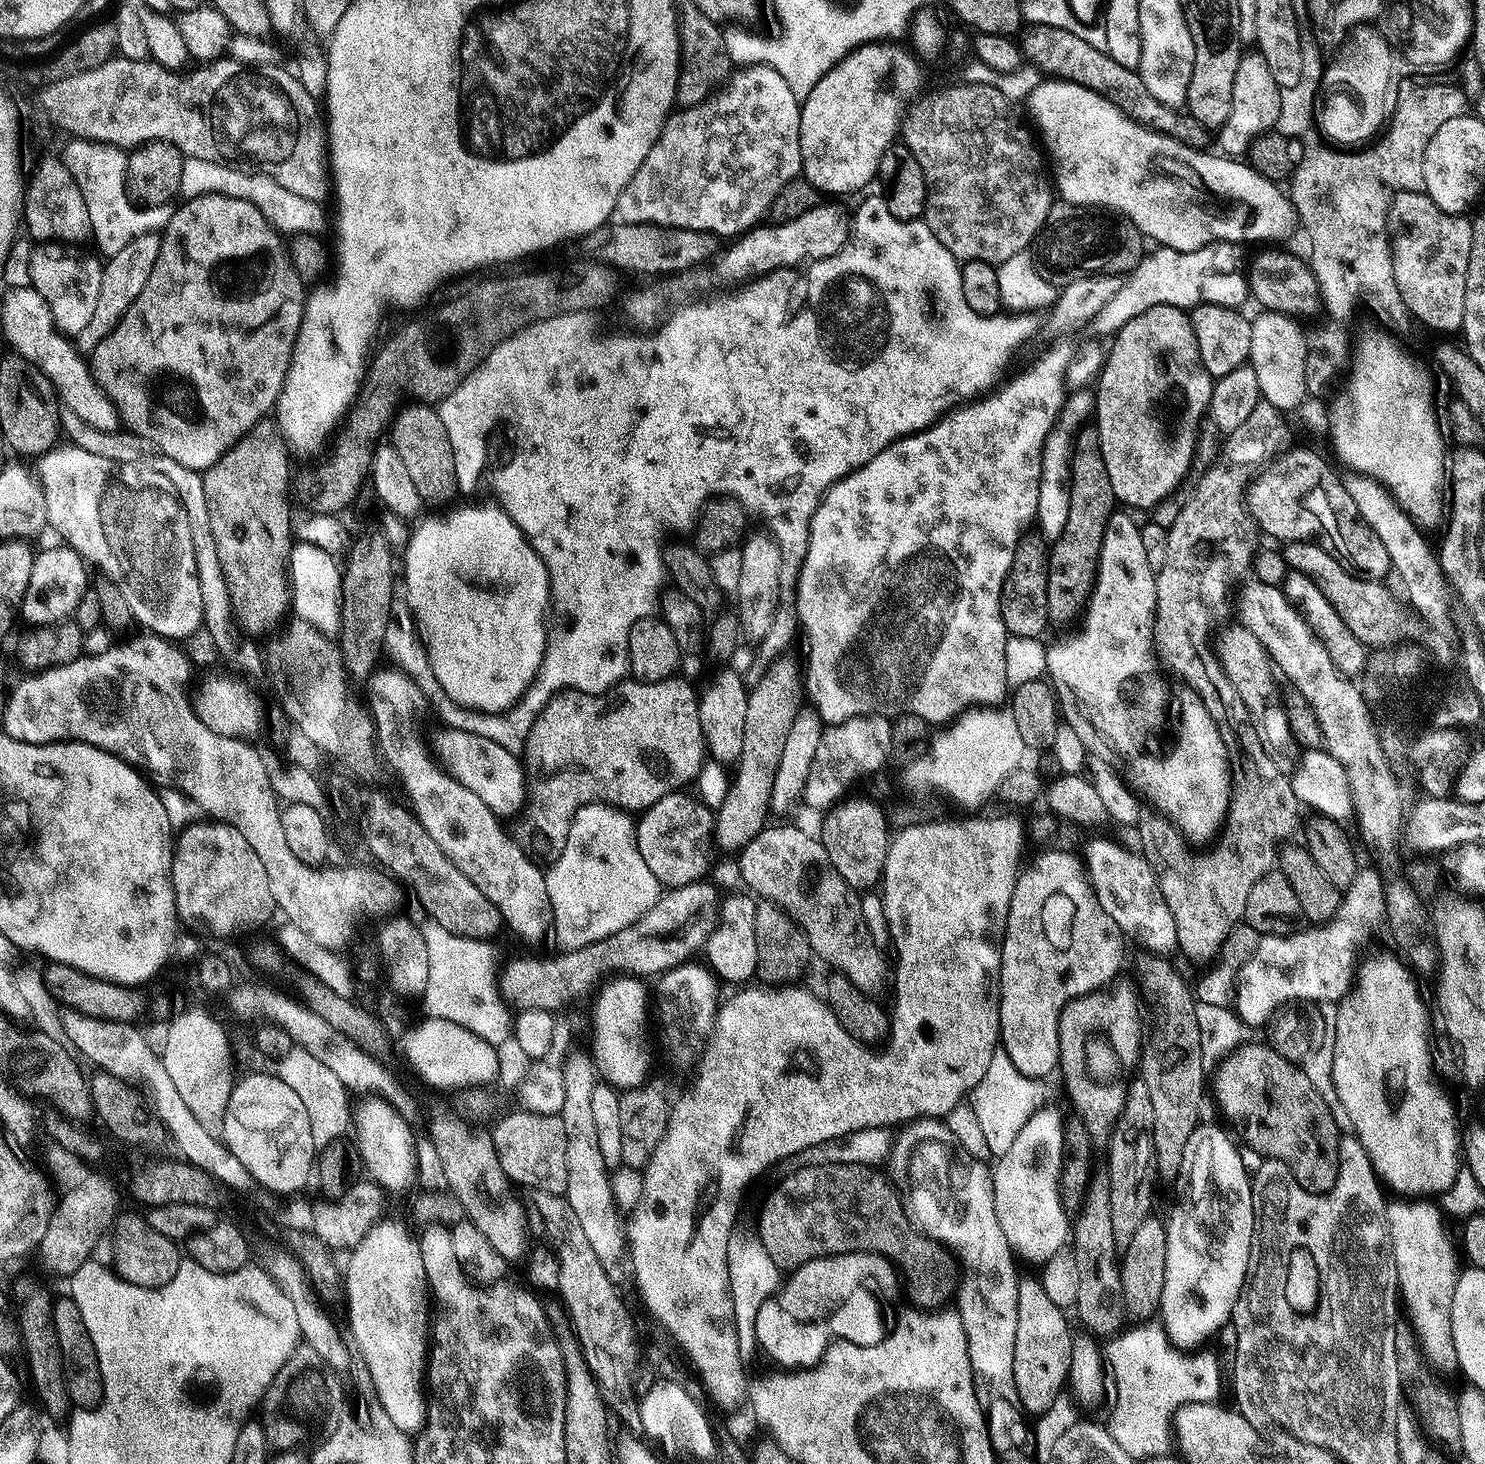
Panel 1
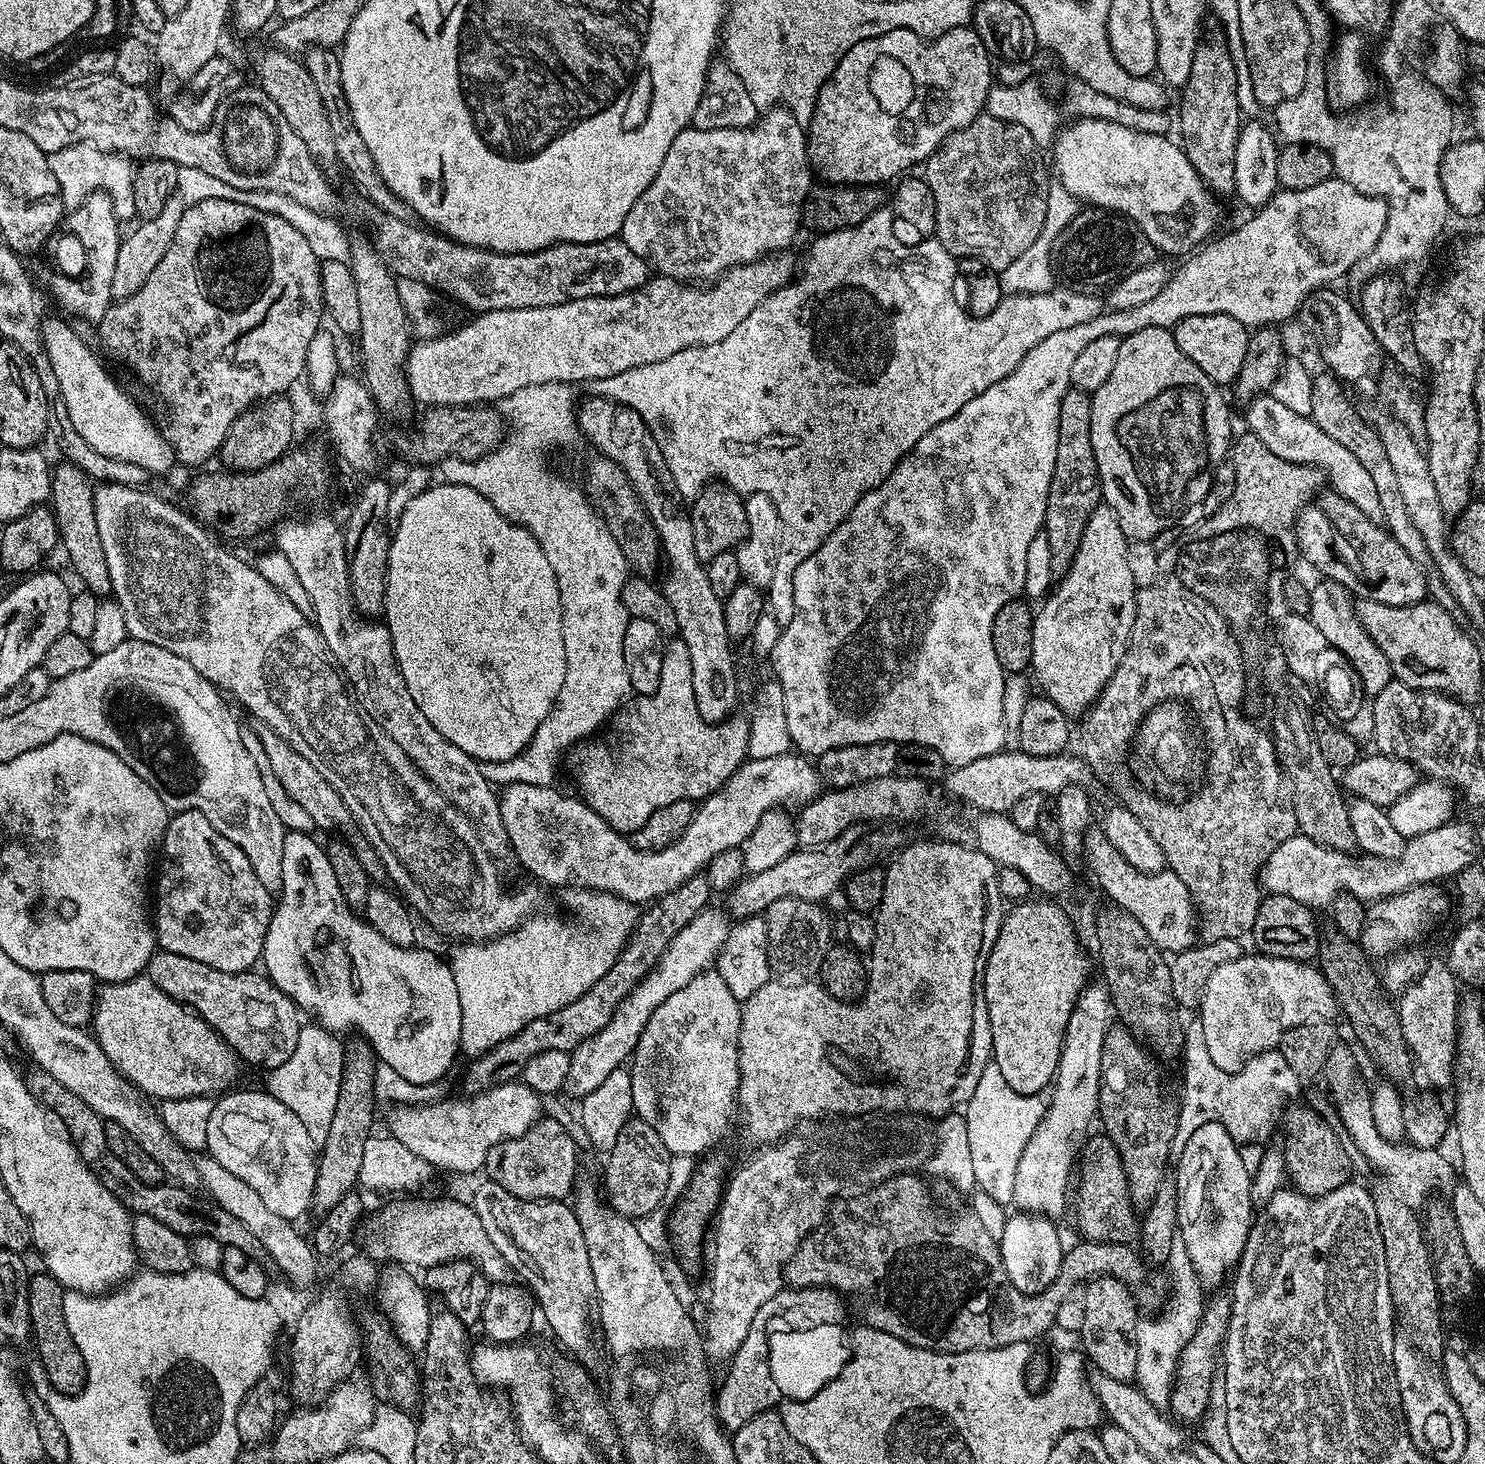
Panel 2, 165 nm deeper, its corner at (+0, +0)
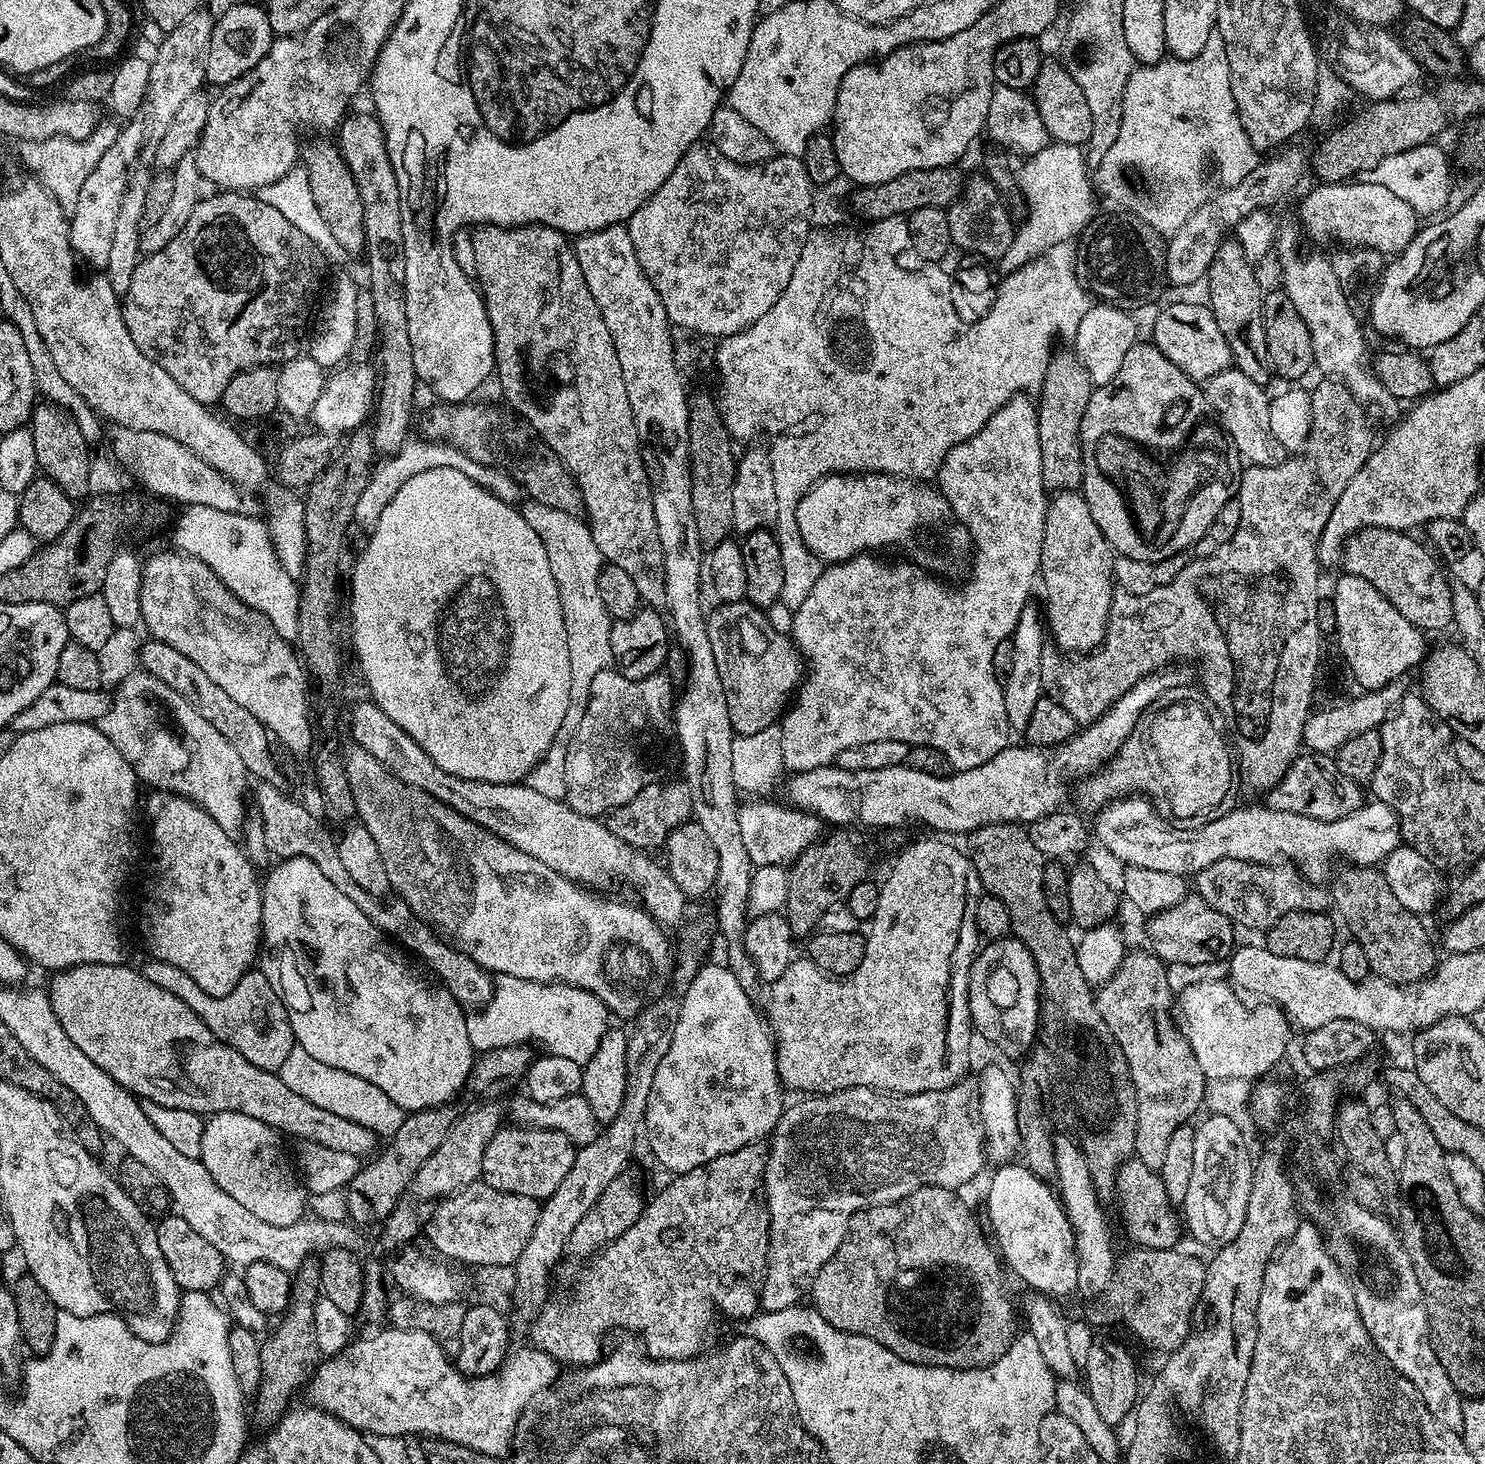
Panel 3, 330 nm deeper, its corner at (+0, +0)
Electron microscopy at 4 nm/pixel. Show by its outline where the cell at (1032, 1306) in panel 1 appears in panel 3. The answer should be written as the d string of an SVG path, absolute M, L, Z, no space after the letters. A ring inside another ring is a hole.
M1009 1162L995 1171L988 1188L988 1220L992 1223L992 1232L996 1235L994 1244L1003 1263L1009 1269L1012 1267L1017 1278L1025 1280L1036 1291L1033 1293L1075 1293L1078 1282L1075 1234L1059 1195L1051 1187L1048 1189L1044 1185L1047 1183L1023 1163Z

